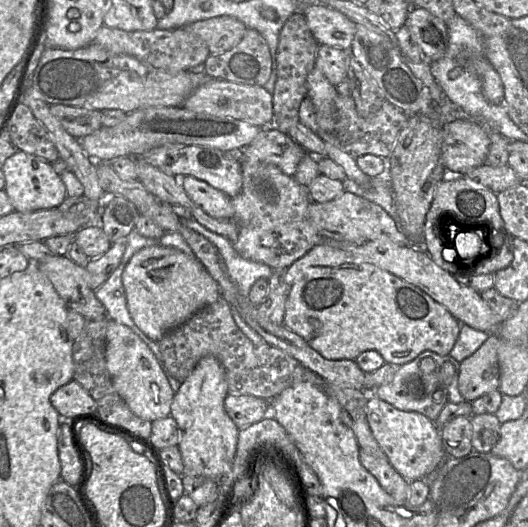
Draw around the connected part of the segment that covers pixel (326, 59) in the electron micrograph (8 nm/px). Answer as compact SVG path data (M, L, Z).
M319 45L317 67L335 87L347 79L348 51L328 45Z

